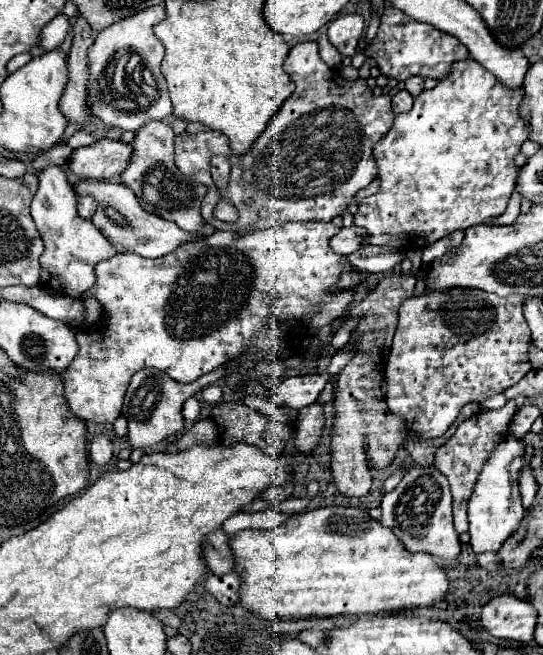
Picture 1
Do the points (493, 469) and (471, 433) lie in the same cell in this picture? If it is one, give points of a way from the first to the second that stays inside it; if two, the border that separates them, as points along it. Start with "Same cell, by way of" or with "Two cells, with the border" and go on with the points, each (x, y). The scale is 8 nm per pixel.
Two cells, with the border (468, 518), (468, 500), (472, 496), (476, 480), (480, 476), (483, 465), (486, 464), (490, 452), (497, 448), (498, 444), (503, 442), (509, 433)

